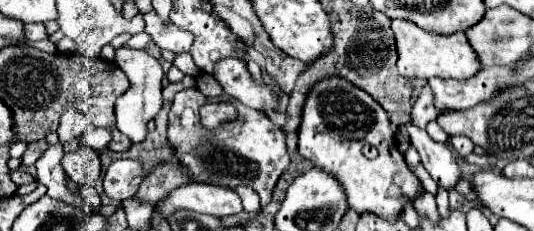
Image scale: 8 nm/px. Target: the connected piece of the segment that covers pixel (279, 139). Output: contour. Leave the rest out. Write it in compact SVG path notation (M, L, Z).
M182 89L176 93L168 113L168 143L172 151L178 155L180 163L186 165L192 181L222 185L230 189L248 185L260 195L262 205L268 203L272 187L290 163L284 145L284 131L276 127L264 113L256 113L232 97L224 97L224 101L238 109L238 117L210 131L198 121L198 109L206 101L208 97L204 97L198 89Z

